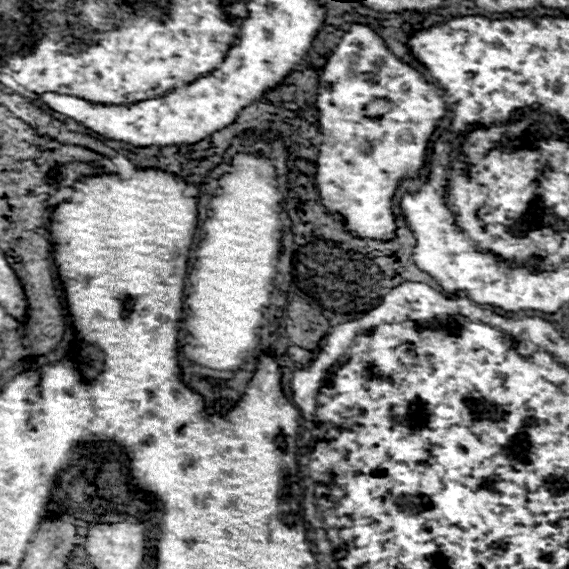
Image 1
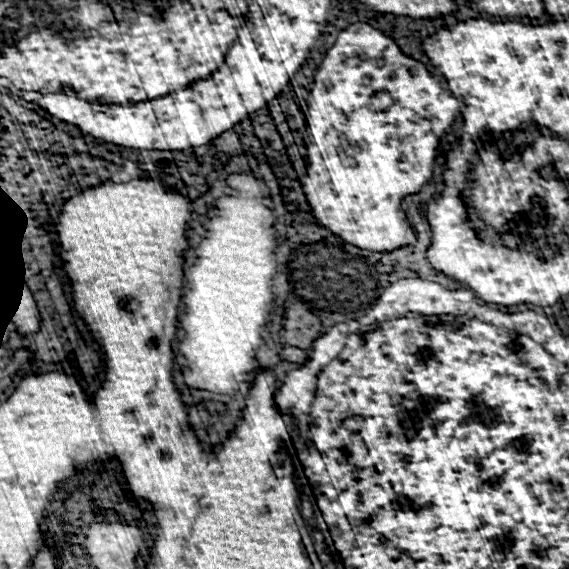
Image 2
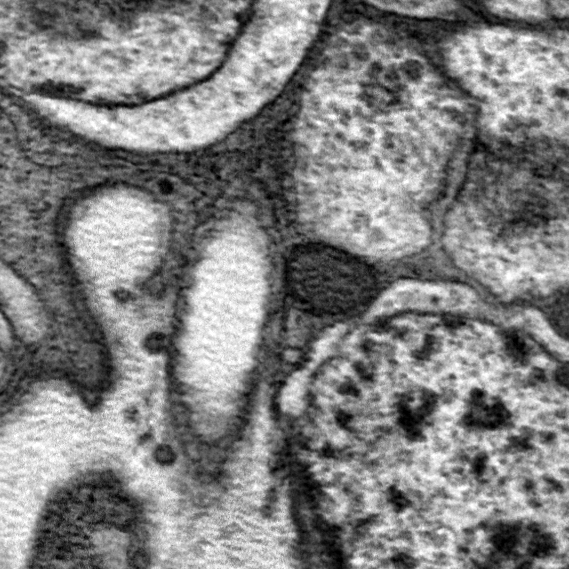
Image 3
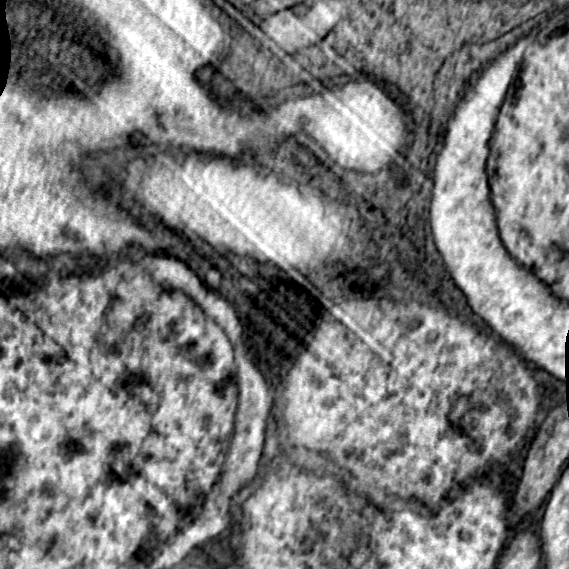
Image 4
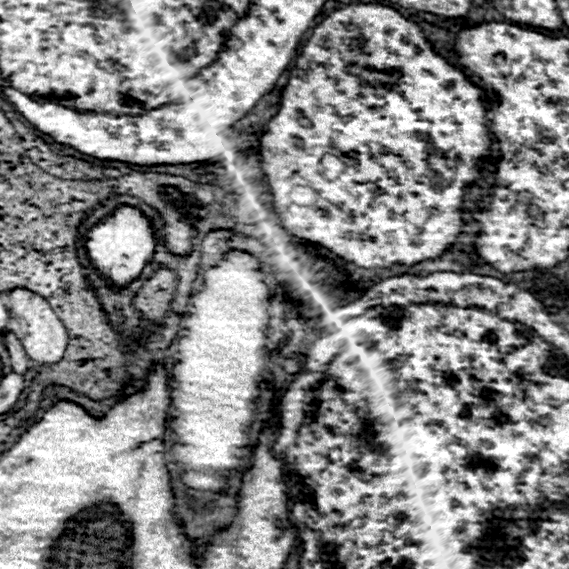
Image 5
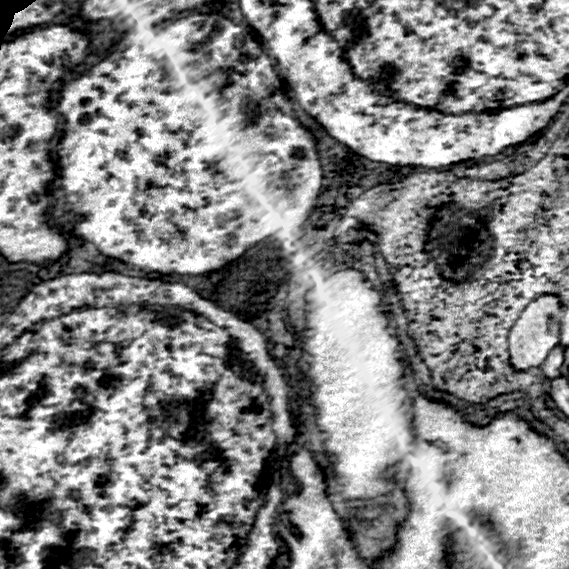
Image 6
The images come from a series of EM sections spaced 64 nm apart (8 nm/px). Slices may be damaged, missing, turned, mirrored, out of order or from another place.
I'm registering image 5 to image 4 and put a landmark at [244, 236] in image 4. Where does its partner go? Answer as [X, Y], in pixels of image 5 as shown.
[247, 340]

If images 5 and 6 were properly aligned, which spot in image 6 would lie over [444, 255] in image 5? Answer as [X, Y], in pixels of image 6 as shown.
[115, 256]

